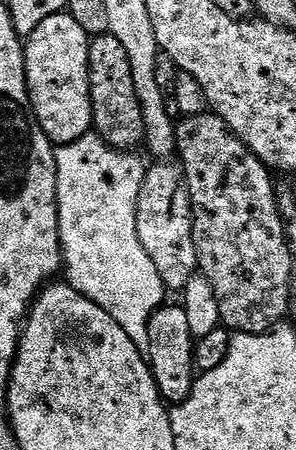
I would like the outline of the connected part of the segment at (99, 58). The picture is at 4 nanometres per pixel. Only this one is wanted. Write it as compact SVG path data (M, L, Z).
M110 33L96 35L89 49L89 81L91 82L91 108L93 109L94 134L100 135L116 151L130 152L145 139L145 121L141 117L141 105L133 85L133 69L129 65L129 53L125 53L121 41Z

